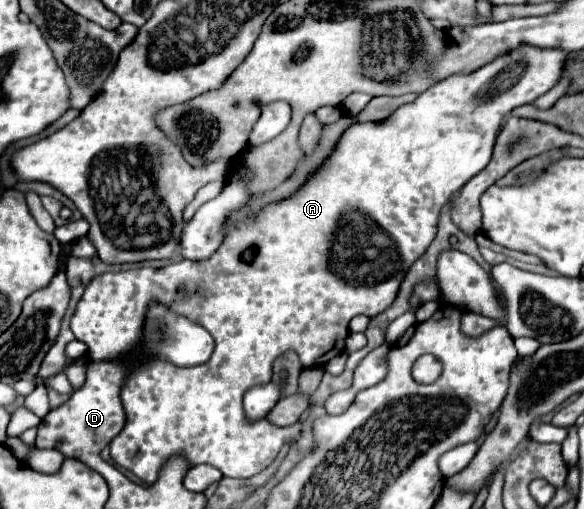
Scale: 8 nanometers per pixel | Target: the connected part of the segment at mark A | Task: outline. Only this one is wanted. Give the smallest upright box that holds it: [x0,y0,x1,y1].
[70,44,568,484]

